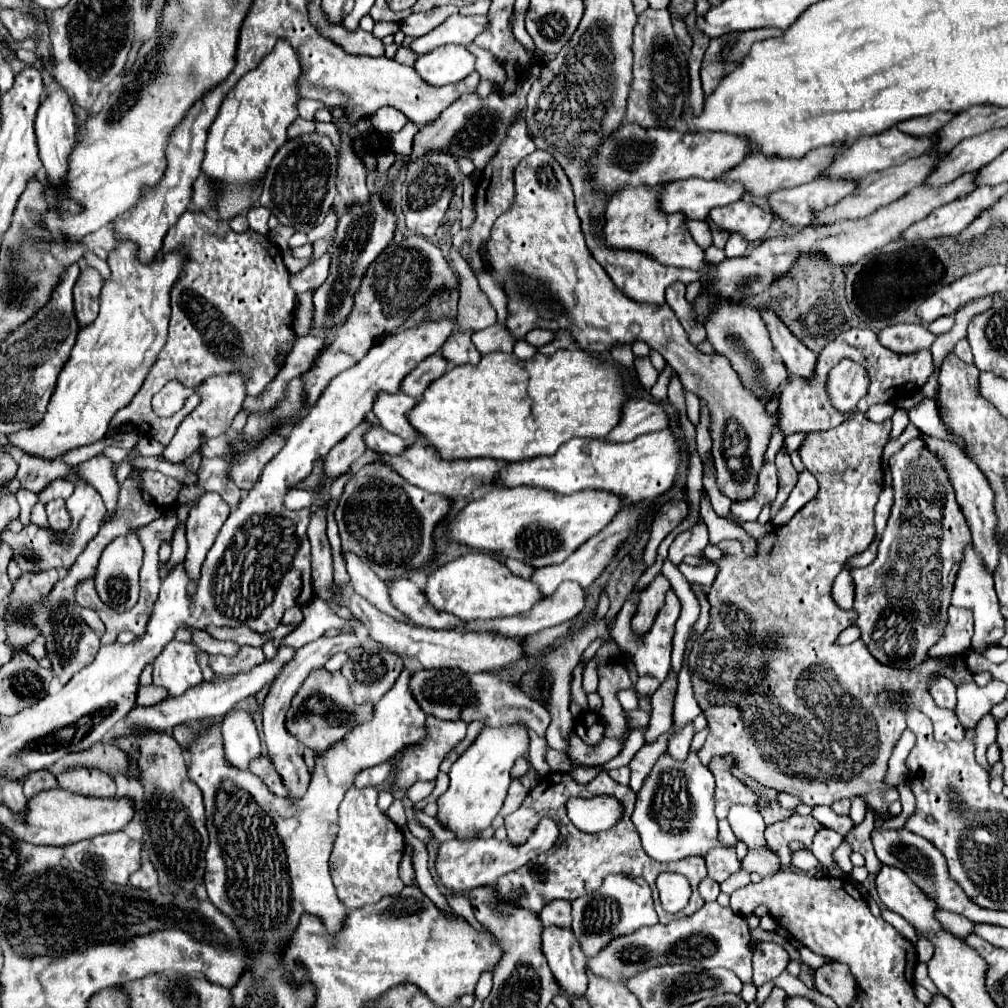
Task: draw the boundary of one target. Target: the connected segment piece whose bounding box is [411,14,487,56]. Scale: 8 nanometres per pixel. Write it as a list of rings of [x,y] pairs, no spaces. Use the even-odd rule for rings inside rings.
[[[455,14],[449,20],[445,20],[445,24],[437,26],[433,32],[417,38],[411,42],[411,50],[421,56],[425,52],[431,52],[439,46],[445,44],[459,44],[459,46],[467,46],[469,42],[475,40],[477,34],[481,34],[485,30],[487,24],[487,16],[461,16]]]

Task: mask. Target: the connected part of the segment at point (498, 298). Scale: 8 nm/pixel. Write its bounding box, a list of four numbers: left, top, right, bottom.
[473,270,507,324]

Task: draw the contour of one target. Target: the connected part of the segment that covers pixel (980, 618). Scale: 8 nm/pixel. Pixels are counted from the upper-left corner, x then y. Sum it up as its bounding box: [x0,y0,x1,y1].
[951,544,1005,654]

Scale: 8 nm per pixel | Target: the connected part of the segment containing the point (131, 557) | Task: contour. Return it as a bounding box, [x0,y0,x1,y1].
[95,532,143,612]

